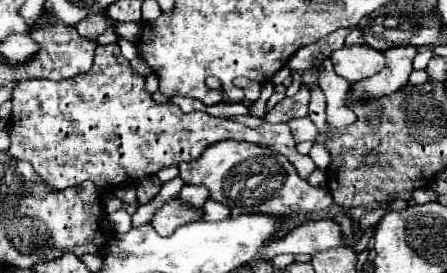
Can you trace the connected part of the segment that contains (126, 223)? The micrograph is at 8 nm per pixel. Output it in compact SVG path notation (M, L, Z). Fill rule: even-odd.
M121 208L113 214L109 214L109 224L115 232L129 232L129 228L132 228L131 216Z

